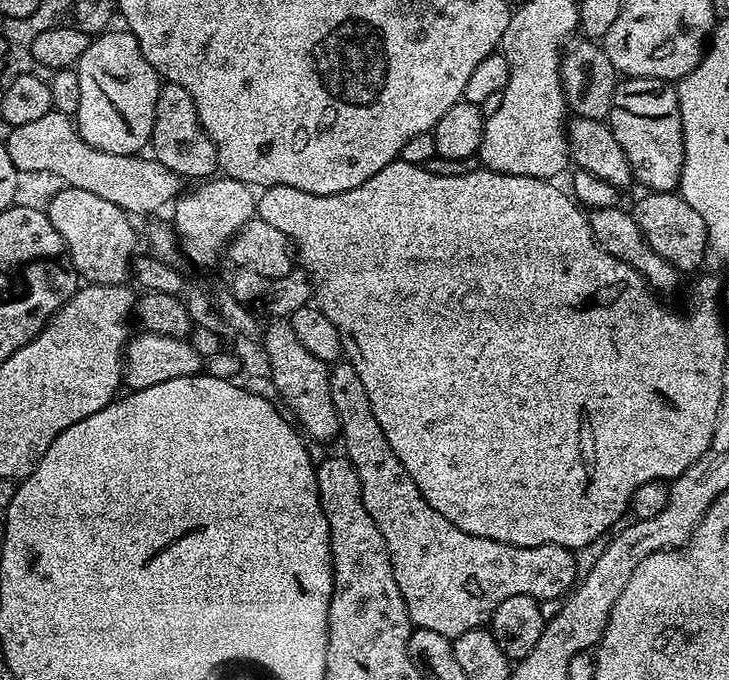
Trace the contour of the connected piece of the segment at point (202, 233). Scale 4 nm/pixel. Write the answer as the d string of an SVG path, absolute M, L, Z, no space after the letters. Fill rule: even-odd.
M221 175L220 180L216 179L205 179L192 186L189 192L187 189L171 209L173 212L170 224L176 233L181 253L187 259L189 256L196 264L214 263L222 256L222 249L236 232L242 230L242 226L246 226L246 222L256 216L258 196L249 185L225 175Z

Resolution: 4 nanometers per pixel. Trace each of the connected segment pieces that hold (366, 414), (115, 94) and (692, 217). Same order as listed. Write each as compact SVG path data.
M337 362L331 365L328 377L330 398L334 398L334 410L338 410L340 419L340 436L345 448L343 451L358 474L358 482L362 486L362 502L386 542L394 570L394 582L398 582L398 590L402 590L408 617L415 627L455 638L466 634L466 630L485 627L491 621L494 610L498 610L498 606L502 606L506 598L533 596L541 602L559 601L572 591L578 580L573 549L557 544L523 548L458 530L454 522L442 518L442 514L438 514L438 510L434 510L434 506L430 506L430 502L422 498L414 478L406 474L406 466L402 466L394 450L390 450L390 442L386 442L386 434L382 434L378 418L374 418L374 410L370 410L370 398L366 398L366 386L362 386L358 370L354 370L354 366L347 362Z
M107 30L89 39L86 54L82 54L75 70L82 98L74 123L80 137L106 154L135 156L143 153L152 143L154 118L162 77L146 62L138 46L138 38L127 30Z
M679 191L648 192L631 209L632 217L638 222L638 230L650 242L654 254L662 254L681 273L687 274L704 264L704 255L709 255L708 227L698 215L698 210L680 197Z

